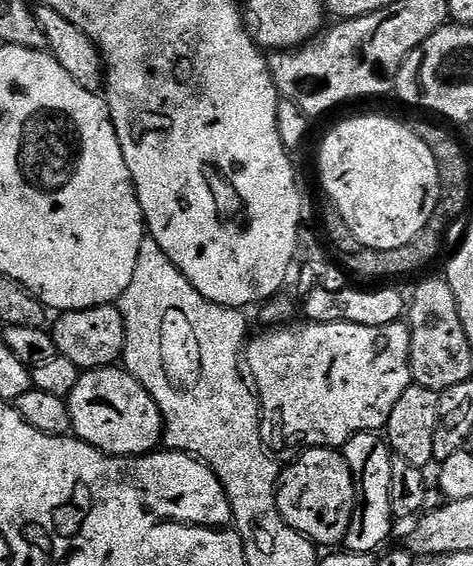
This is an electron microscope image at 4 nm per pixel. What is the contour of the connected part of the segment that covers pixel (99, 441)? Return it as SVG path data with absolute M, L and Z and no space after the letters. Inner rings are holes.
M122 367L84 371L66 402L71 415L71 432L86 444L91 444L100 452L106 452L108 456L145 456L160 447L164 433L161 410L149 394L149 390L145 390L145 386L141 386L141 382L137 382L137 378L133 378L130 372Z

